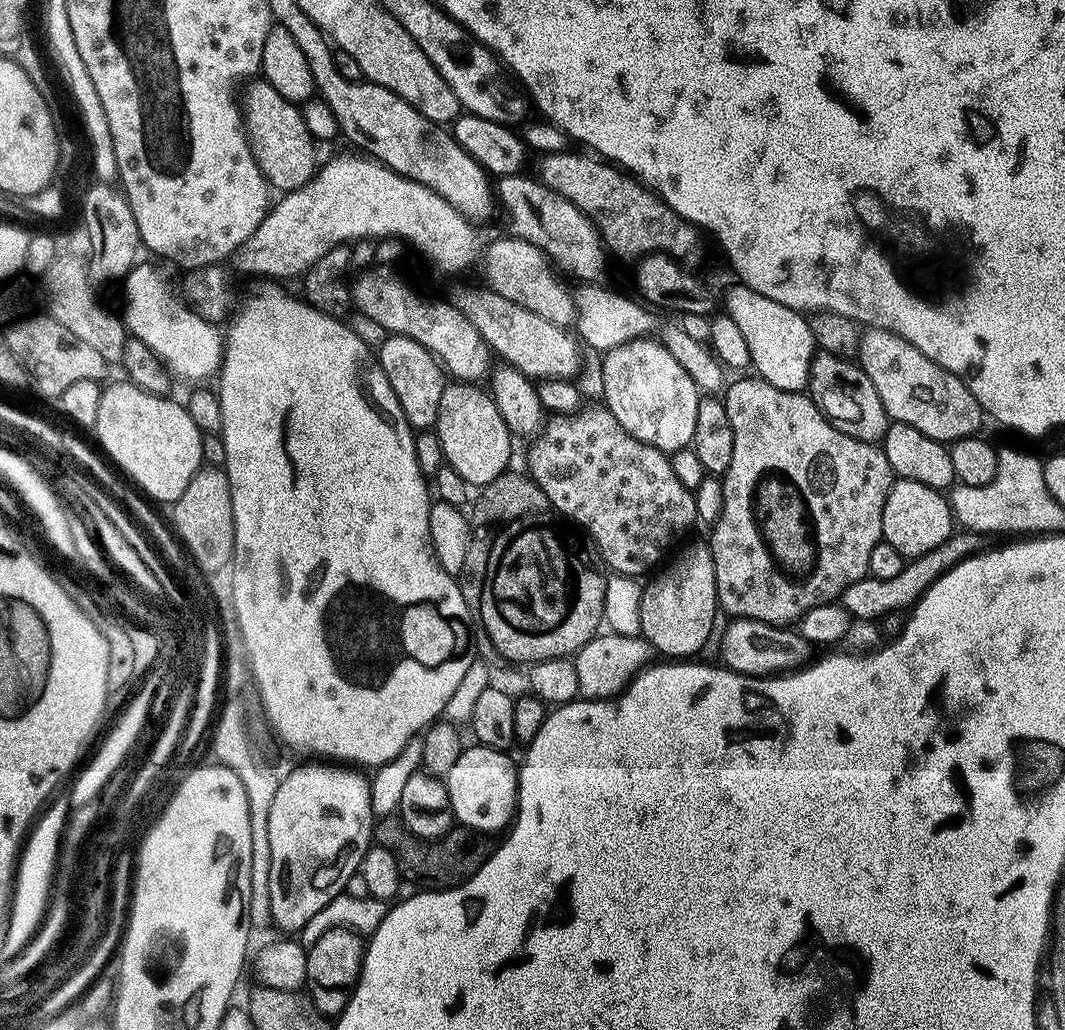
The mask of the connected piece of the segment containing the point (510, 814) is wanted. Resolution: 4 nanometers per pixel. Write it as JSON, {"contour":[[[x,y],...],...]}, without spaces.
{"contour":[[[483,746],[465,747],[446,777],[452,815],[457,825],[474,832],[503,833],[511,825],[518,807],[518,768],[507,751]]]}

